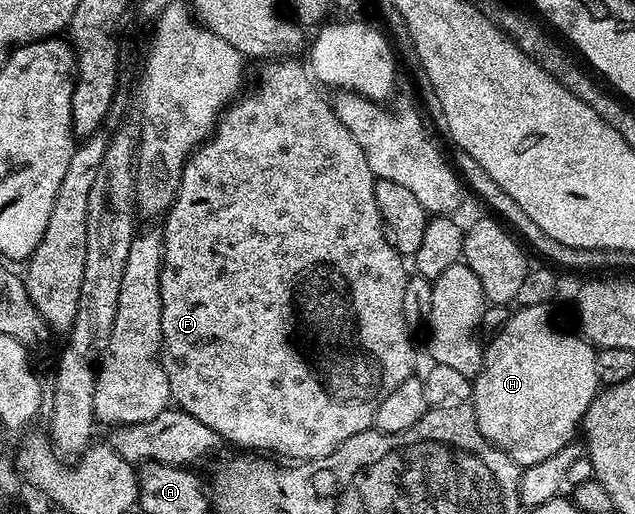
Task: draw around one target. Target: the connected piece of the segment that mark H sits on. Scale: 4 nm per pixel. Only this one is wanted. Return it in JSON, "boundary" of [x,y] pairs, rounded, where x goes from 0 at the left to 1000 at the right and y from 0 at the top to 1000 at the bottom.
{"boundary":[[[844,593],[833,599],[820,597],[813,603],[813,609],[802,613],[792,634],[789,634],[786,646],[773,656],[767,663],[762,677],[762,702],[756,714],[756,724],[746,733],[746,745],[750,747],[743,755],[743,778],[740,776],[740,792],[743,804],[750,807],[750,819],[753,821],[753,837],[759,837],[762,850],[772,858],[772,862],[781,870],[791,874],[794,881],[803,889],[811,903],[820,907],[830,907],[833,903],[846,903],[847,899],[860,899],[860,891],[866,891],[866,883],[879,883],[879,875],[885,875],[891,866],[902,862],[906,844],[909,846],[910,835],[915,831],[923,798],[929,790],[929,782],[940,767],[942,749],[945,737],[939,726],[939,689],[940,679],[934,677],[918,654],[901,646],[882,646],[879,632],[869,625],[865,593]]]}

